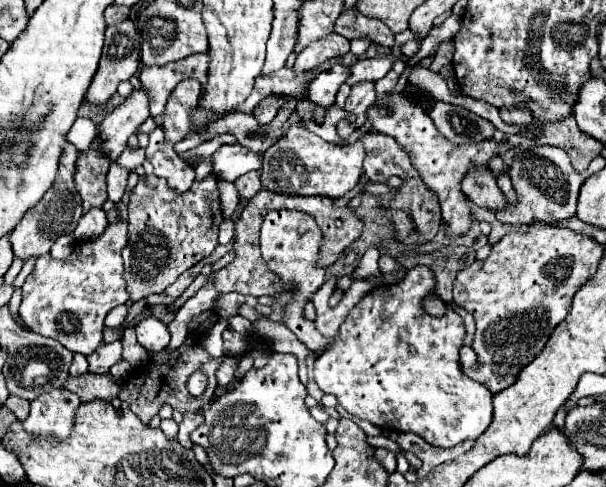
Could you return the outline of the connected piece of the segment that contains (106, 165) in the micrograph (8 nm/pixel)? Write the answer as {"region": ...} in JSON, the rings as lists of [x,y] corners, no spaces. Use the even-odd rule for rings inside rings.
{"region":[[[94,139],[90,149],[82,151],[76,161],[76,173],[74,173],[74,183],[76,191],[82,197],[82,207],[84,213],[88,213],[92,207],[100,207],[108,201],[108,191],[106,191],[106,175],[110,169],[112,161],[102,149],[102,139]]]}

